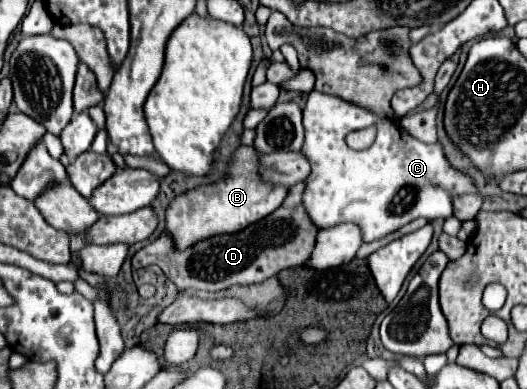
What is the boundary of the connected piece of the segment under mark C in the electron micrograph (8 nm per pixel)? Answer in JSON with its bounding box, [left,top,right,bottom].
[301,92,475,242]

